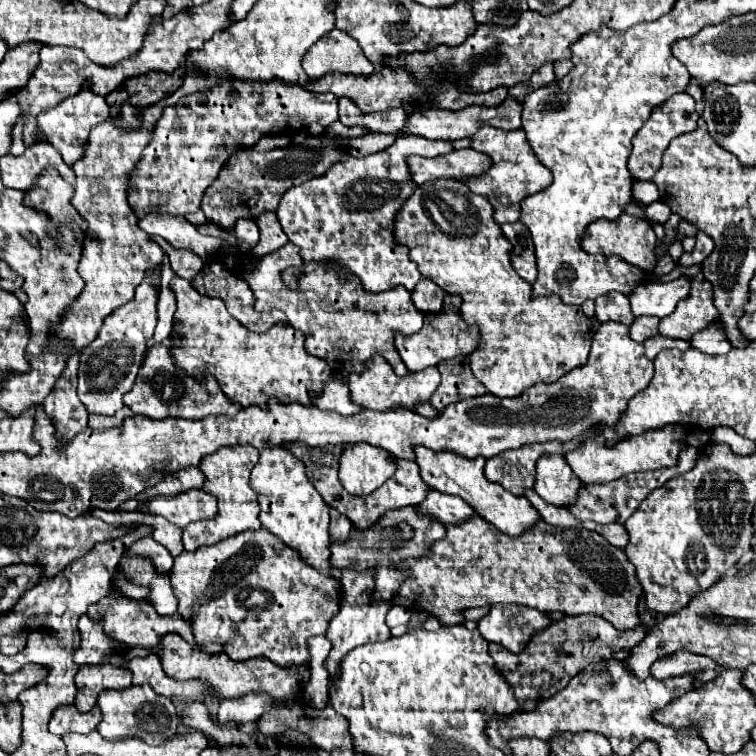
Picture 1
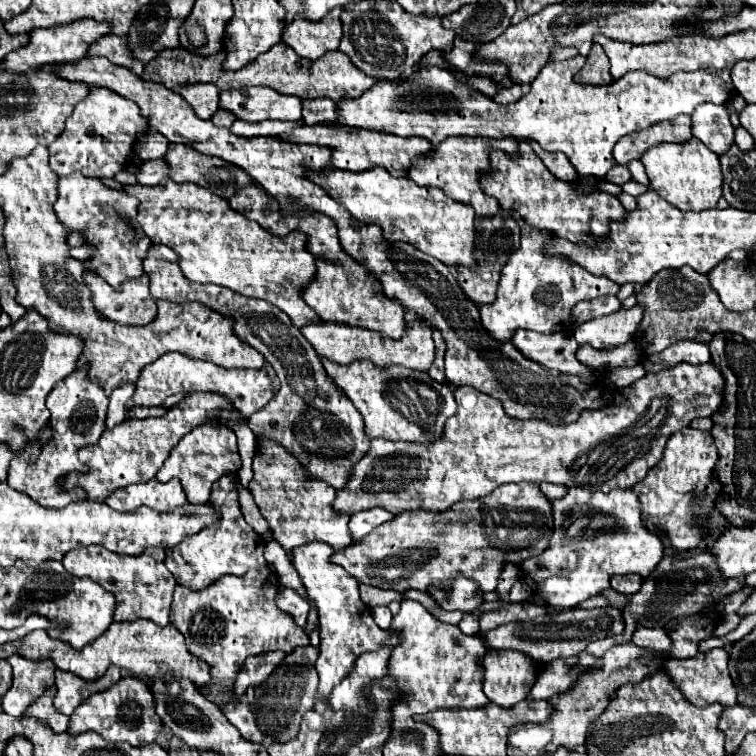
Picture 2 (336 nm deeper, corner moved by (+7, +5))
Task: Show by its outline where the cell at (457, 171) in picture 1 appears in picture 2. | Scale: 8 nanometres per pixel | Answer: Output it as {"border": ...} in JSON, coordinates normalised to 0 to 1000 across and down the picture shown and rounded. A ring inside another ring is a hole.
{"border":[[[429,164],[418,167],[402,167],[394,169],[384,177],[373,177],[376,185],[392,188],[392,190],[421,190],[421,193],[437,193],[439,201],[439,220],[450,225],[463,225],[463,228],[481,228],[492,225],[495,220],[511,222],[519,233],[537,233],[545,222],[545,217],[553,209],[561,209],[563,204],[571,201],[569,188],[563,183],[532,183],[521,177],[505,177],[497,172],[476,172],[476,175],[447,175],[439,169],[431,169]]]}

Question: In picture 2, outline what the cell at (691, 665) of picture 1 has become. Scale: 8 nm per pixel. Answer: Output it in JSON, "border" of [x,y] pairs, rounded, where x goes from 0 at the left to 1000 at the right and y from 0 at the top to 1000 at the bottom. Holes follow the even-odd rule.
{"border":[[[944,857],[937,862],[926,862],[921,870],[913,870],[907,876],[899,873],[881,873],[878,886],[897,907],[902,921],[915,929],[918,934],[937,934],[942,929],[952,929],[955,934],[971,934],[974,931],[974,910],[968,905],[968,897],[963,892],[963,862],[958,857]]]}

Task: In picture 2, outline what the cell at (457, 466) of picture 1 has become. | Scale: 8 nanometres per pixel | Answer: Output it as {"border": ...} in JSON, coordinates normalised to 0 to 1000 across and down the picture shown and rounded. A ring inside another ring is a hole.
{"border":[[[426,476],[426,481],[434,497],[442,500],[442,505],[458,519],[458,524],[481,550],[484,574],[489,579],[553,585],[558,590],[569,590],[571,585],[585,579],[590,556],[601,550],[603,532],[598,516],[590,508],[571,503],[563,492],[540,489],[534,484],[516,484],[505,489],[484,476],[468,479],[463,484],[434,476]]]}

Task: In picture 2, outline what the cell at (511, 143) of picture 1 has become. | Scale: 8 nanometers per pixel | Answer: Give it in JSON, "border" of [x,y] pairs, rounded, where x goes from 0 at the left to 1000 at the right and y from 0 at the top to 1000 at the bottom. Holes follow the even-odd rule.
{"border":[[[601,180],[590,183],[579,196],[574,196],[574,204],[548,214],[542,225],[542,235],[556,246],[579,246],[587,251],[590,259],[622,270],[632,286],[653,286],[664,275],[659,272],[656,262],[648,262],[635,249],[635,233],[648,225],[648,196],[667,198],[669,204],[685,204],[685,185],[683,183],[664,183],[664,185],[648,185],[648,183],[622,183],[622,180]]]}

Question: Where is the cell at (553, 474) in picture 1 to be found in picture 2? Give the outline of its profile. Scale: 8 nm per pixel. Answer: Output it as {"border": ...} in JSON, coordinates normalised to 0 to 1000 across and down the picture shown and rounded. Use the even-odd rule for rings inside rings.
{"border":[[[751,646],[746,659],[730,664],[730,680],[733,680],[733,706],[730,706],[725,728],[720,728],[714,735],[706,735],[706,738],[698,738],[696,743],[690,743],[693,767],[698,770],[698,775],[704,778],[706,786],[712,783],[725,796],[728,812],[759,804],[762,799],[802,780],[807,775],[807,762],[812,762],[812,759],[847,759],[849,765],[854,765],[868,751],[868,746],[876,741],[878,722],[876,722],[870,706],[857,701],[849,693],[847,664],[836,648],[812,648],[807,653],[786,653],[786,651],[770,648],[770,646]],[[783,683],[807,685],[812,693],[810,693],[810,698],[794,696],[788,701],[780,701],[780,706],[738,706],[738,698],[754,698],[759,693],[770,693],[770,701],[783,698],[783,693],[780,693]]]}

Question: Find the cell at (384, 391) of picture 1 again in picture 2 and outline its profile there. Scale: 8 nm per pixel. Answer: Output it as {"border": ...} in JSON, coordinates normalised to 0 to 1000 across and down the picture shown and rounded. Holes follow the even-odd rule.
{"border":[[[537,413],[537,429],[540,439],[529,450],[519,447],[505,447],[503,442],[495,442],[489,437],[468,437],[468,431],[452,431],[442,426],[429,426],[429,429],[413,429],[399,437],[399,442],[410,450],[415,463],[421,466],[423,474],[431,474],[437,479],[450,479],[450,481],[463,481],[471,476],[489,476],[497,484],[537,484],[545,489],[563,492],[571,479],[574,479],[574,452],[571,452],[571,434],[561,426],[556,426],[548,415]]]}

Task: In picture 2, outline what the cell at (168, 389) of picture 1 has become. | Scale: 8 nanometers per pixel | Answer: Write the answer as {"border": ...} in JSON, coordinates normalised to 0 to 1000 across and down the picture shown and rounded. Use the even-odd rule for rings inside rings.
{"border":[[[222,466],[201,481],[190,484],[180,505],[180,521],[172,529],[172,537],[212,537],[222,524],[233,519],[291,519],[304,526],[325,553],[349,540],[362,524],[360,508],[349,489],[294,489],[278,479],[262,479],[238,466]]]}

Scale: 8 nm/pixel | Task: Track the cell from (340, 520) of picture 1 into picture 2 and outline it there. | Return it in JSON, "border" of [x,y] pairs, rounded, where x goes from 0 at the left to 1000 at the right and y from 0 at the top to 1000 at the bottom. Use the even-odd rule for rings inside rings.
{"border":[[[360,582],[339,585],[339,603],[336,603],[336,632],[331,638],[331,651],[344,680],[357,693],[362,714],[376,725],[386,728],[389,722],[399,722],[407,717],[431,717],[444,730],[455,728],[466,720],[463,701],[460,701],[460,680],[442,675],[444,646],[423,635],[402,635],[402,624],[392,606],[378,601],[378,593]]]}

